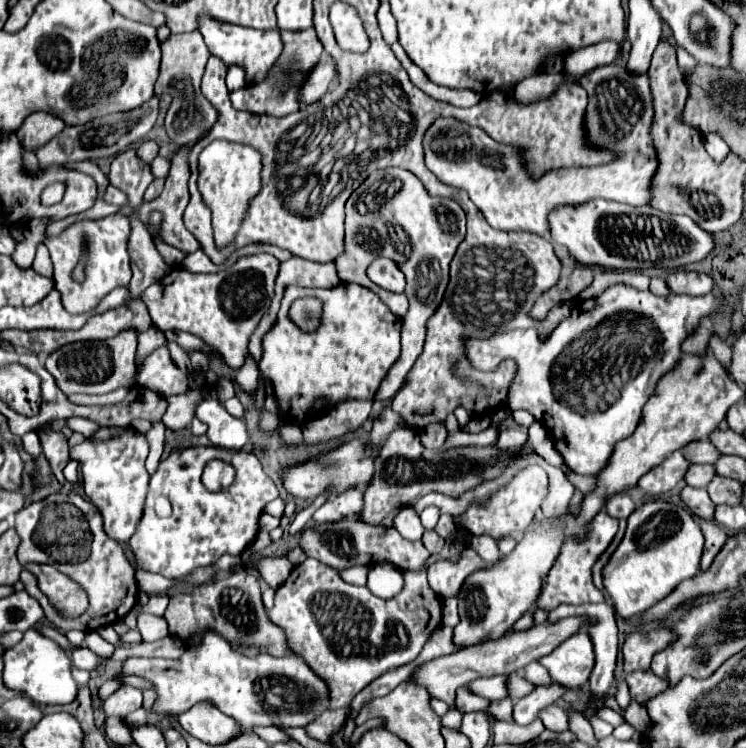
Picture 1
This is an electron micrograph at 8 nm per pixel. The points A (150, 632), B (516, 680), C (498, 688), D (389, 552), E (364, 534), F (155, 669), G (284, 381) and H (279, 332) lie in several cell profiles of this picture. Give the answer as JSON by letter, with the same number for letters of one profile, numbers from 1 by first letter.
{"A":1,"B":2,"C":3,"D":4,"E":4,"F":5,"G":6,"H":6}

